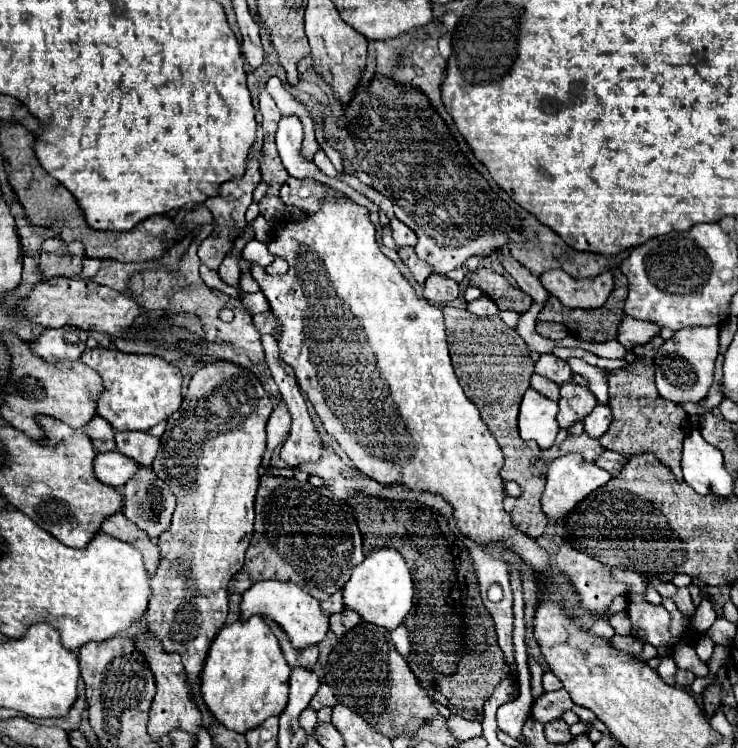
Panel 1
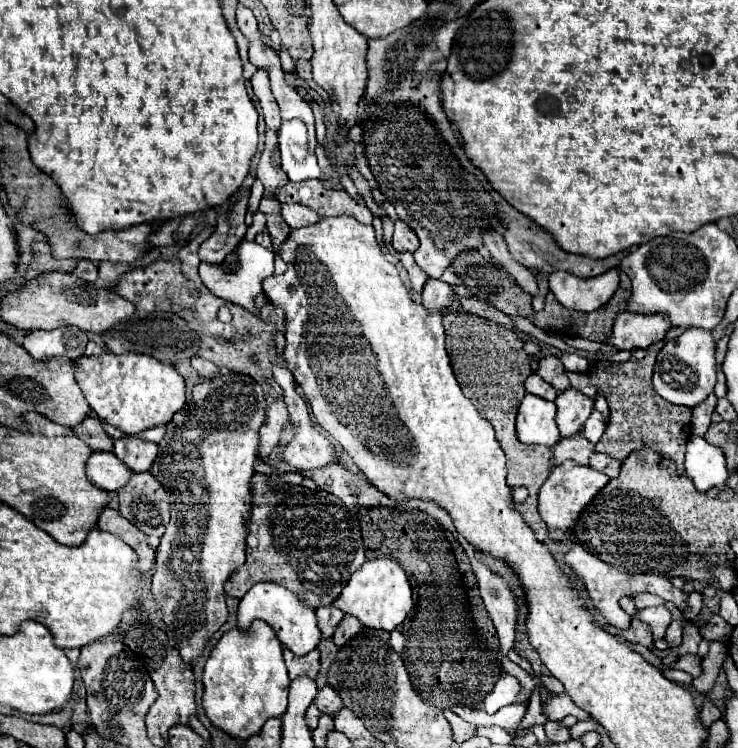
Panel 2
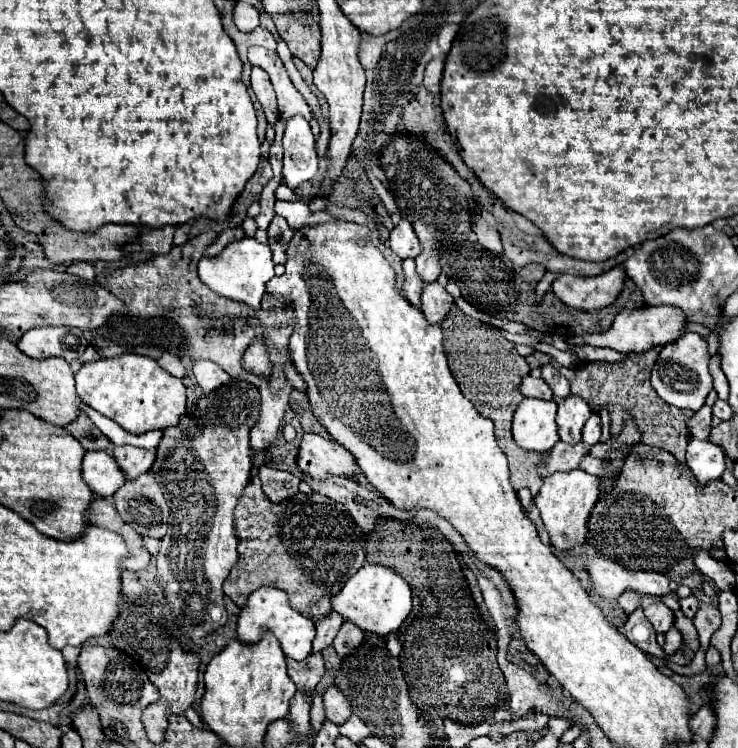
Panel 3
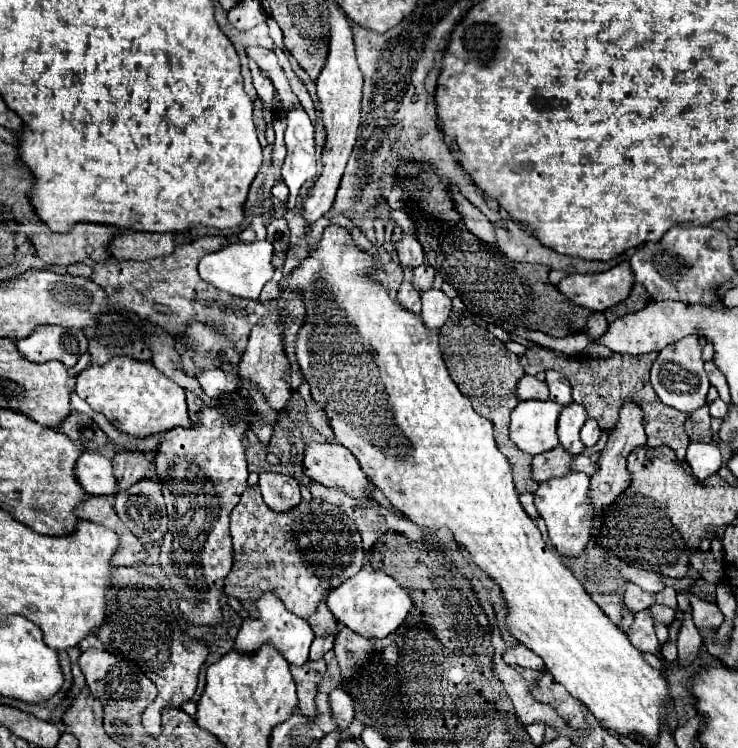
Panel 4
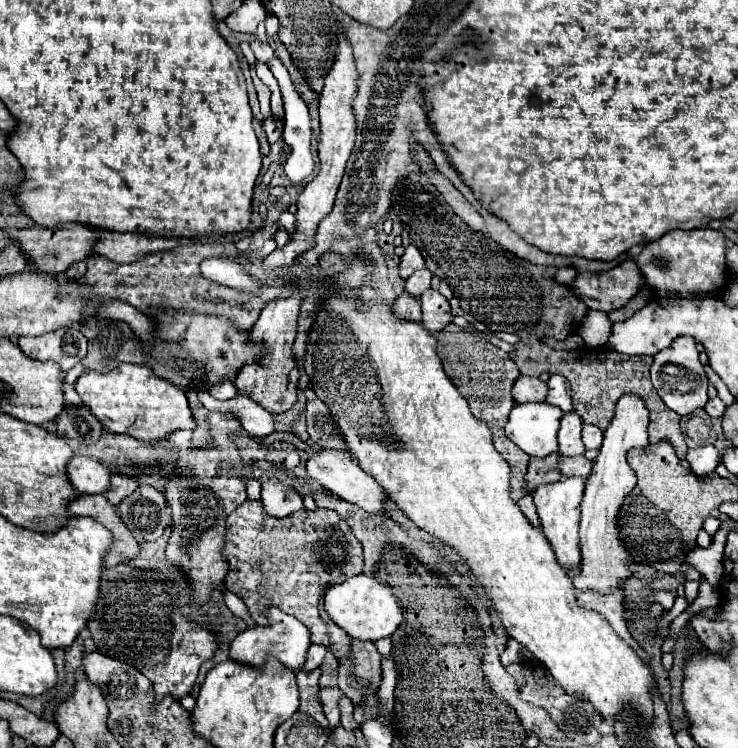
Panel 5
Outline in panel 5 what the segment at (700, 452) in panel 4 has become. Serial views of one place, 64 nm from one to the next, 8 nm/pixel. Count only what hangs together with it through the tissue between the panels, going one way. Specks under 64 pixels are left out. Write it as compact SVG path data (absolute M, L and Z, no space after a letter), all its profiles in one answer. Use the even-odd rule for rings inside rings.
M700 446L700 448L688 450L686 460L696 476L706 476L706 474L714 472L714 468L718 466L720 454L714 446Z

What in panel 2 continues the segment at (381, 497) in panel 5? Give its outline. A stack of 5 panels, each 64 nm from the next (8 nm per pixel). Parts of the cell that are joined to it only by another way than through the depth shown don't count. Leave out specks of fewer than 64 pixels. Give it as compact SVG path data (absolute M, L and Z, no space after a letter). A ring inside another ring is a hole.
M270 348L270 354L272 354L272 364L274 364L274 378L282 386L284 394L286 394L286 406L288 406L288 412L290 412L290 420L296 422L296 428L294 428L296 434L294 434L294 440L284 450L284 460L290 466L294 466L296 470L300 470L300 472L324 468L328 464L340 464L340 452L334 448L334 444L324 434L320 434L318 430L314 430L314 426L310 422L310 416L308 416L308 406L306 406L306 402L296 392L292 372L286 370L286 368L278 368L276 366L276 348Z

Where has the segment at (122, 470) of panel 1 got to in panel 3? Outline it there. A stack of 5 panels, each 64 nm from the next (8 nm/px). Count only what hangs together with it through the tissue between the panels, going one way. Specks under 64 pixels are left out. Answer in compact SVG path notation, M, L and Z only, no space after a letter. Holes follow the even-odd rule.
M86 452L82 460L82 476L96 496L110 498L124 484L124 472L108 452Z

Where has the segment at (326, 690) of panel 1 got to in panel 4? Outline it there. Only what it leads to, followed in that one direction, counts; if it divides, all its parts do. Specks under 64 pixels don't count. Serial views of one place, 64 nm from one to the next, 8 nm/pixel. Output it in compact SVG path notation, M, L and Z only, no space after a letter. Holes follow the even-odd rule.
M336 688L330 692L330 706L332 706L332 712L334 712L334 718L338 722L338 728L348 728L348 724L352 722L354 718L354 704L352 704L352 698L342 690L342 688Z

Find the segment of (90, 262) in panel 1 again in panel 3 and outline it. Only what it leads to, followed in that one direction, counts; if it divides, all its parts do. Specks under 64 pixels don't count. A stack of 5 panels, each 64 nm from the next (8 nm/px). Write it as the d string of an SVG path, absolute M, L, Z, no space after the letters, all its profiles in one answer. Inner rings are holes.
M72 262L72 264L66 268L66 272L78 274L78 276L82 276L82 278L94 278L94 266L88 264L88 262Z

